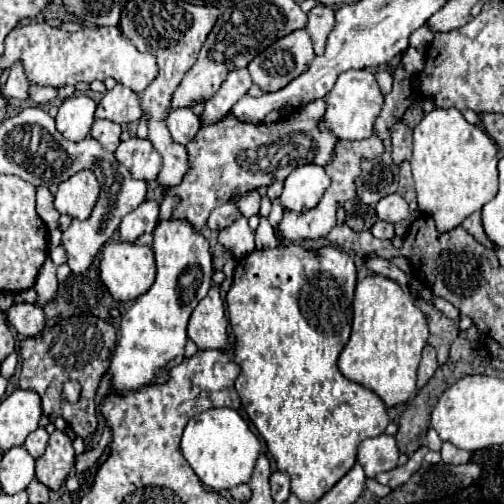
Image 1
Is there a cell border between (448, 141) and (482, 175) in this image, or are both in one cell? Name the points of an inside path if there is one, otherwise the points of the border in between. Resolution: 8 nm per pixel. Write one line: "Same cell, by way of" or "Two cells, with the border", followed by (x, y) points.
Same cell, by way of (463, 161)

